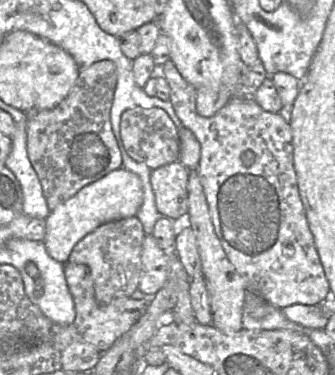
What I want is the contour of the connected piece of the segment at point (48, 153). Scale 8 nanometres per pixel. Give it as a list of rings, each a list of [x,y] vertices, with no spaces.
[[[111,60],[97,61],[87,68],[79,68],[75,84],[57,106],[25,112],[28,157],[50,211],[83,187],[122,167],[121,151],[110,121],[116,85],[115,63]]]

